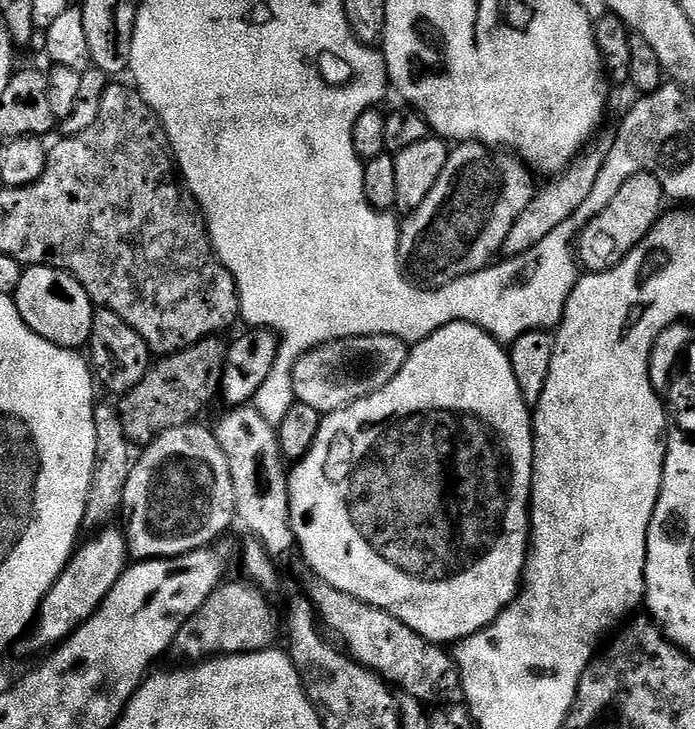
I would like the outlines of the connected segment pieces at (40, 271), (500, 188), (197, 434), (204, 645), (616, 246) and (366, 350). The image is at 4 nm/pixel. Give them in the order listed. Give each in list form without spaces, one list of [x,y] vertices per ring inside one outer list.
[[[33,264],[25,267],[22,282],[14,297],[18,314],[46,342],[54,342],[63,348],[80,350],[92,339],[92,313],[94,305],[86,290],[69,272],[60,268],[51,268],[45,264]]]
[[[475,142],[457,143],[449,151],[446,170],[434,182],[434,190],[430,190],[426,202],[418,210],[407,213],[400,224],[400,258],[411,279],[424,286],[439,286],[489,267],[501,255],[510,226],[514,226],[518,214],[530,206],[538,191],[532,179],[528,165],[507,151]]]
[[[199,423],[183,424],[174,430],[165,430],[160,435],[153,438],[152,443],[143,449],[144,452],[135,457],[132,469],[130,470],[130,478],[126,482],[126,490],[124,491],[124,506],[122,509],[122,517],[124,516],[124,524],[122,523],[122,531],[128,539],[128,554],[133,561],[142,560],[165,560],[171,556],[181,556],[187,552],[197,552],[199,548],[207,548],[215,545],[216,539],[227,530],[236,520],[236,507],[234,506],[234,478],[230,478],[230,462],[226,458],[226,454],[222,454],[222,446],[218,446],[216,441],[216,433],[211,427],[199,428]]]
[[[240,580],[233,584],[221,582],[184,623],[182,630],[178,630],[170,649],[171,655],[180,659],[177,661],[199,662],[221,654],[265,652],[277,643],[276,635],[282,632],[281,613],[280,616],[276,613],[265,589]]]
[[[653,172],[634,174],[622,186],[622,190],[618,190],[618,194],[614,194],[614,199],[603,207],[602,214],[593,215],[580,232],[574,245],[579,263],[582,265],[583,271],[588,274],[608,272],[614,266],[618,266],[628,253],[640,245],[642,238],[646,238],[646,234],[650,234],[650,230],[660,221],[666,208],[662,182],[658,182],[658,178]]]
[[[351,336],[345,340],[332,340],[329,344],[322,344],[306,353],[294,366],[292,385],[296,400],[306,406],[314,406],[314,410],[322,414],[342,410],[389,384],[398,370],[402,370],[409,351],[409,345],[397,336]]]

